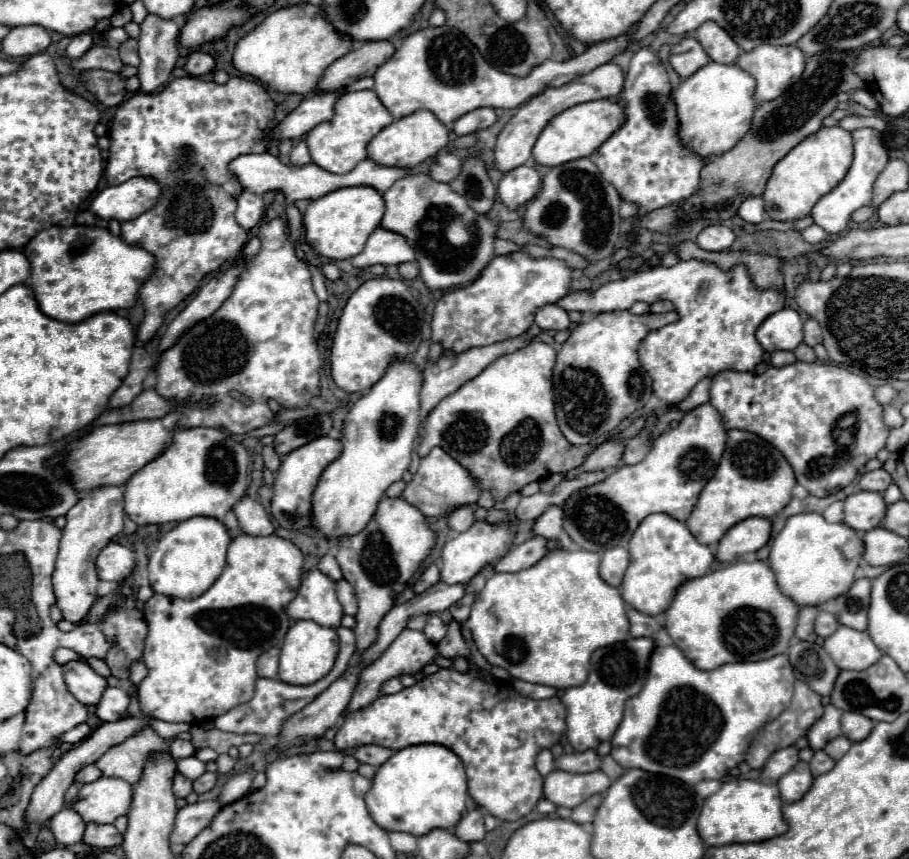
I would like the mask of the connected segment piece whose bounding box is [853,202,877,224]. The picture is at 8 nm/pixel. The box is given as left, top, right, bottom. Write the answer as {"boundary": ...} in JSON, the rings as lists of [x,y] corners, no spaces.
{"boundary":[[[871,202],[869,206],[859,208],[859,210],[853,214],[853,220],[855,220],[857,224],[863,224],[863,222],[867,222],[867,220],[875,214],[875,210],[877,210],[877,206],[875,206],[875,202]]]}

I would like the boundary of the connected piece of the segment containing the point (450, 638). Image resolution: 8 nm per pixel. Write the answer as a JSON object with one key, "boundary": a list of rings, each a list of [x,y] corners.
{"boundary":[[[457,620],[449,622],[449,632],[447,636],[435,644],[437,654],[443,658],[455,658],[455,656],[469,656],[469,650],[465,646],[463,634],[461,634],[461,624]]]}

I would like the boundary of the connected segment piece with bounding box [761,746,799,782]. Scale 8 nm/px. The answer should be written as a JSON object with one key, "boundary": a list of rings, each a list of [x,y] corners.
{"boundary":[[[793,746],[789,748],[783,748],[783,750],[777,750],[769,760],[767,764],[763,766],[761,770],[761,778],[763,780],[779,780],[783,774],[787,774],[795,764],[797,764],[797,750]]]}

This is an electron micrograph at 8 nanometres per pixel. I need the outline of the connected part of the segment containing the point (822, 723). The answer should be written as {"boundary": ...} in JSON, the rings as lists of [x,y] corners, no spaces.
{"boundary":[[[833,704],[825,706],[825,714],[813,724],[813,728],[807,734],[809,740],[809,748],[813,752],[823,750],[827,742],[831,742],[833,738],[837,738],[841,734],[841,710],[837,710]]]}

